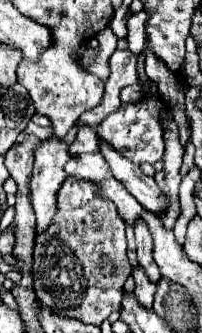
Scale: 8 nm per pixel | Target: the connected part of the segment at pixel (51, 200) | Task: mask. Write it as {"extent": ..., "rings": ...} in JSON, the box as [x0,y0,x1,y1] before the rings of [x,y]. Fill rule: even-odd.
{"extent":[30,137,70,235],"rings":[[[52,137],[42,141],[42,145],[34,151],[36,163],[30,181],[30,197],[32,207],[36,213],[36,235],[46,231],[54,219],[56,201],[58,201],[58,187],[68,177],[64,171],[66,159],[70,159],[68,145],[60,137]]]}

